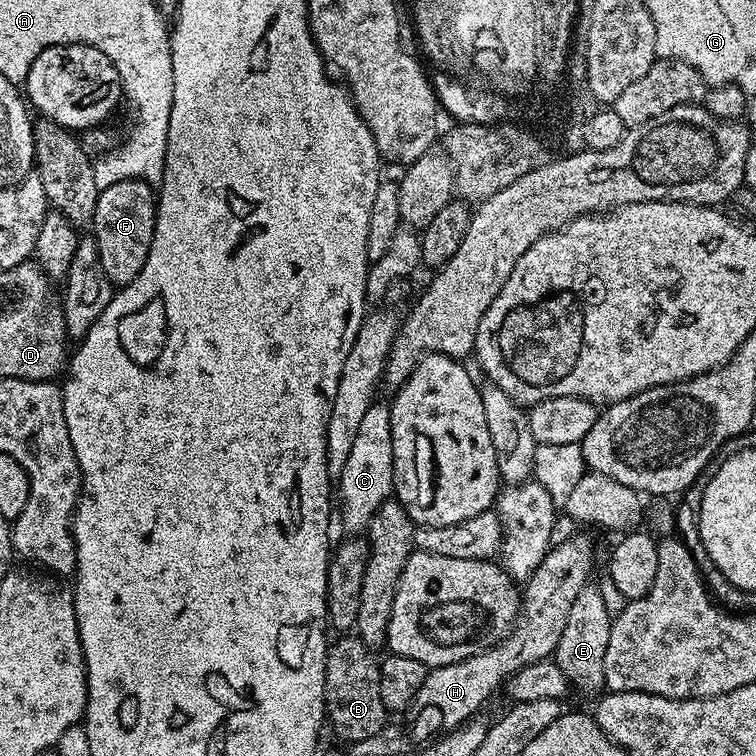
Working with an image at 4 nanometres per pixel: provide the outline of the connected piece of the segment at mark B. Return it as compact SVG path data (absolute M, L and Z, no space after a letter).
M344 634L333 639L328 645L326 658L326 678L324 679L324 702L326 705L326 720L332 724L332 732L345 745L362 742L362 738L370 738L378 734L385 724L389 723L390 713L382 702L382 682L380 681L380 660L373 649L364 645L356 634Z

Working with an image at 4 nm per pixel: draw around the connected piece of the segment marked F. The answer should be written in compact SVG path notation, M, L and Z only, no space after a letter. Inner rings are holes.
M142 180L116 182L114 186L100 189L98 206L94 206L94 218L90 234L96 239L98 258L104 277L114 286L134 282L146 266L146 254L150 254L150 242L156 229L156 200L154 192Z

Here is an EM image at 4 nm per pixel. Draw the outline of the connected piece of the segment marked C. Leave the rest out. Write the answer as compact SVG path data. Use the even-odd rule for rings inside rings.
M373 402L358 425L350 454L338 477L338 516L344 519L348 534L360 534L368 527L373 514L394 492L392 463L394 462L394 438L392 437L392 410L387 403Z

